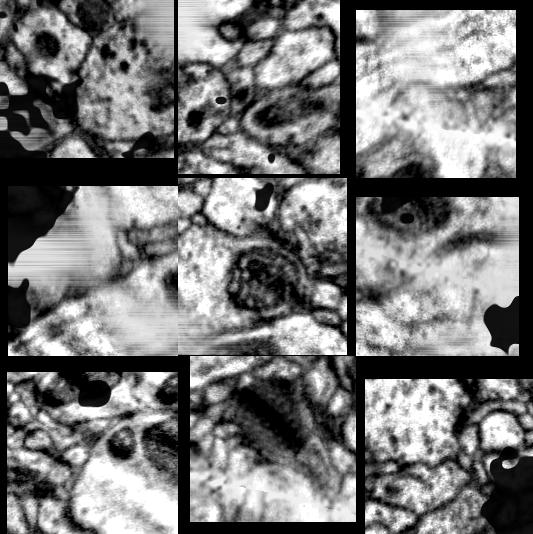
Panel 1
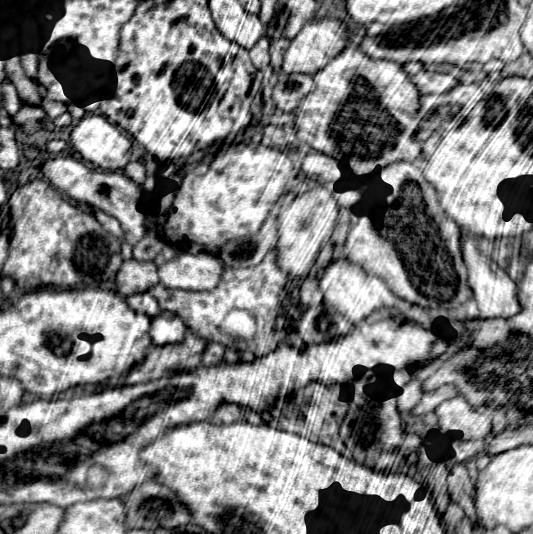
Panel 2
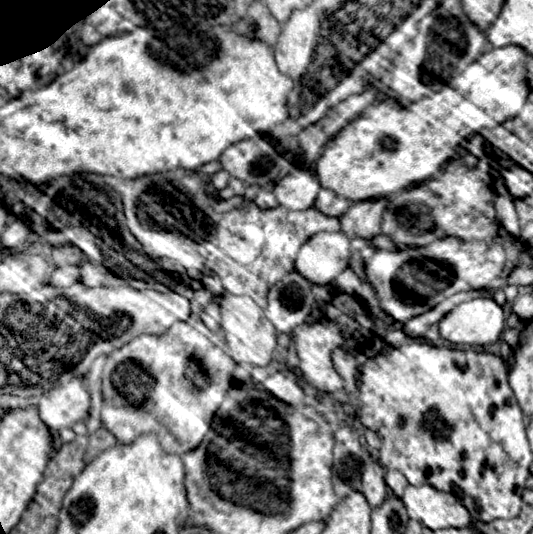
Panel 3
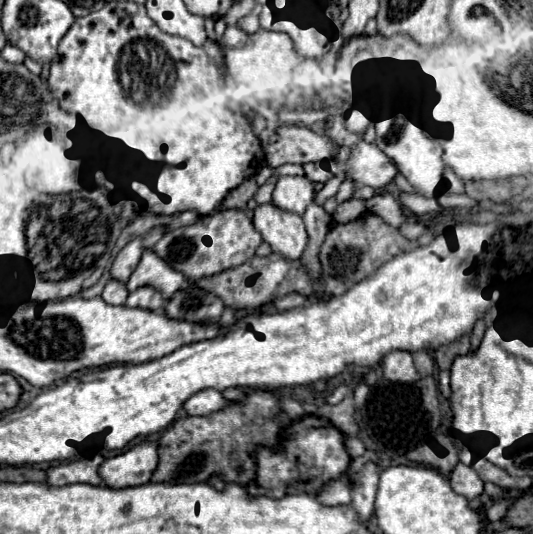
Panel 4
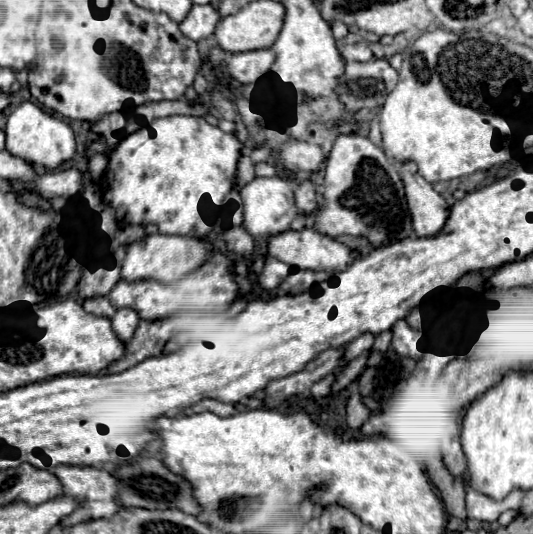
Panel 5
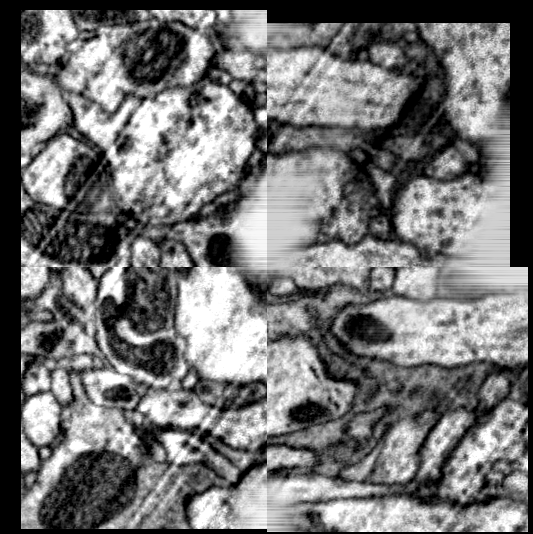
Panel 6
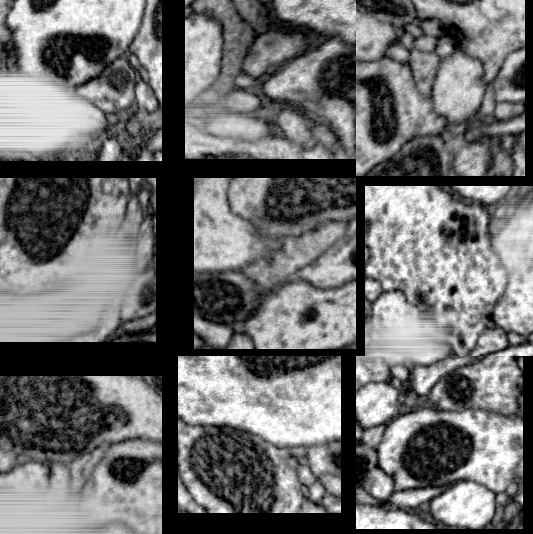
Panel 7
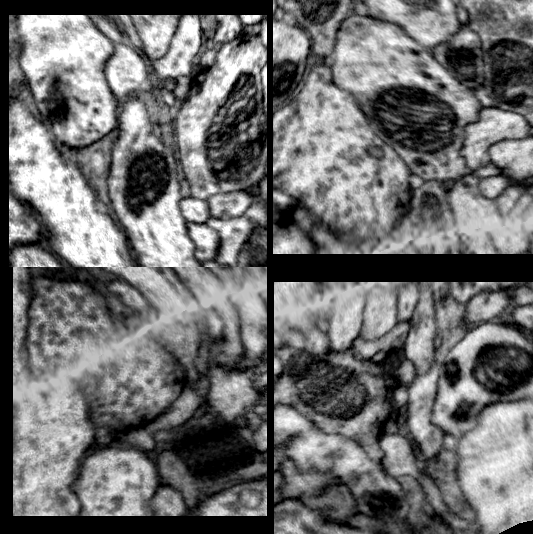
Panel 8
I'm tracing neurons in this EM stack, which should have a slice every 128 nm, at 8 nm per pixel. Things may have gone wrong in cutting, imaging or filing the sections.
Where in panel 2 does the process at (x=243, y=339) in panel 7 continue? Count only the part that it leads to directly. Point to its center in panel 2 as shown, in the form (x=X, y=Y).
(x=142, y=302)

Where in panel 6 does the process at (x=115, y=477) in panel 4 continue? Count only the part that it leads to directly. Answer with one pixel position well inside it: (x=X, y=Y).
(x=444, y=439)

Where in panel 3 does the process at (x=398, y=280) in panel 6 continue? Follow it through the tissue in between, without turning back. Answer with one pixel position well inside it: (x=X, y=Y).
(x=296, y=190)

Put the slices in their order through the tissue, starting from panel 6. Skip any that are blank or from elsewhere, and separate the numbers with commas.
6, 8, 4, 1, 5, 2, 3, 7

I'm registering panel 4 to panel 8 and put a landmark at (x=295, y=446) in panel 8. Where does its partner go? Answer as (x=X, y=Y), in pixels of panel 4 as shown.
(x=391, y=321)

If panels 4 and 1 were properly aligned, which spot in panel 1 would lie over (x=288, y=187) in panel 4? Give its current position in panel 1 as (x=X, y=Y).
(x=499, y=417)

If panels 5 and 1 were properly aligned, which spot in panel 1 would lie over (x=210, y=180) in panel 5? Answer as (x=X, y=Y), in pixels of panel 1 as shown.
(x=444, y=424)

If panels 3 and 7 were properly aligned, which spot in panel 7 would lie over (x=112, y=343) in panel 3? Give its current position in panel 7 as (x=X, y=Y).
(x=118, y=441)

